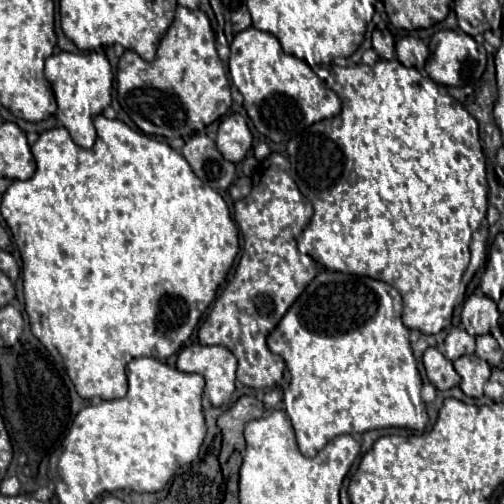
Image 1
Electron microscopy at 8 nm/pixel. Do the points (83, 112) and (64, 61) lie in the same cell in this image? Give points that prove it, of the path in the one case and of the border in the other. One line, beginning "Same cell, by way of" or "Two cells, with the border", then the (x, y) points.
Same cell, by way of (87, 110), (81, 93), (85, 68)

